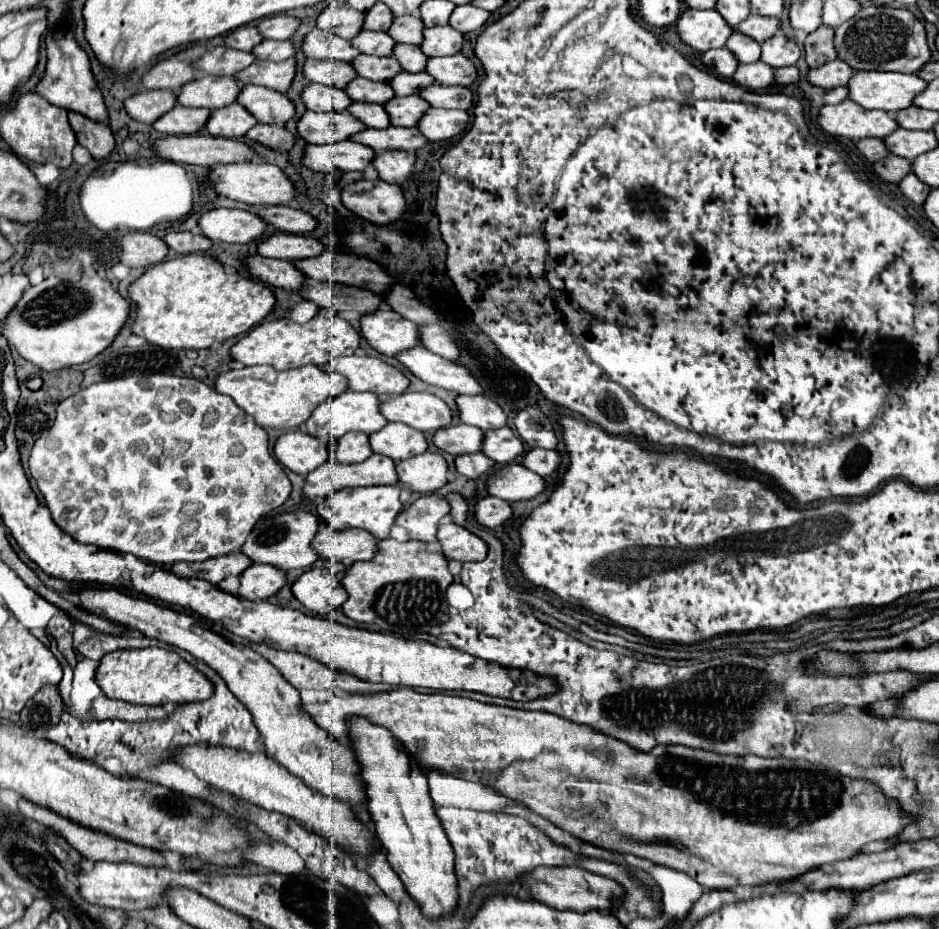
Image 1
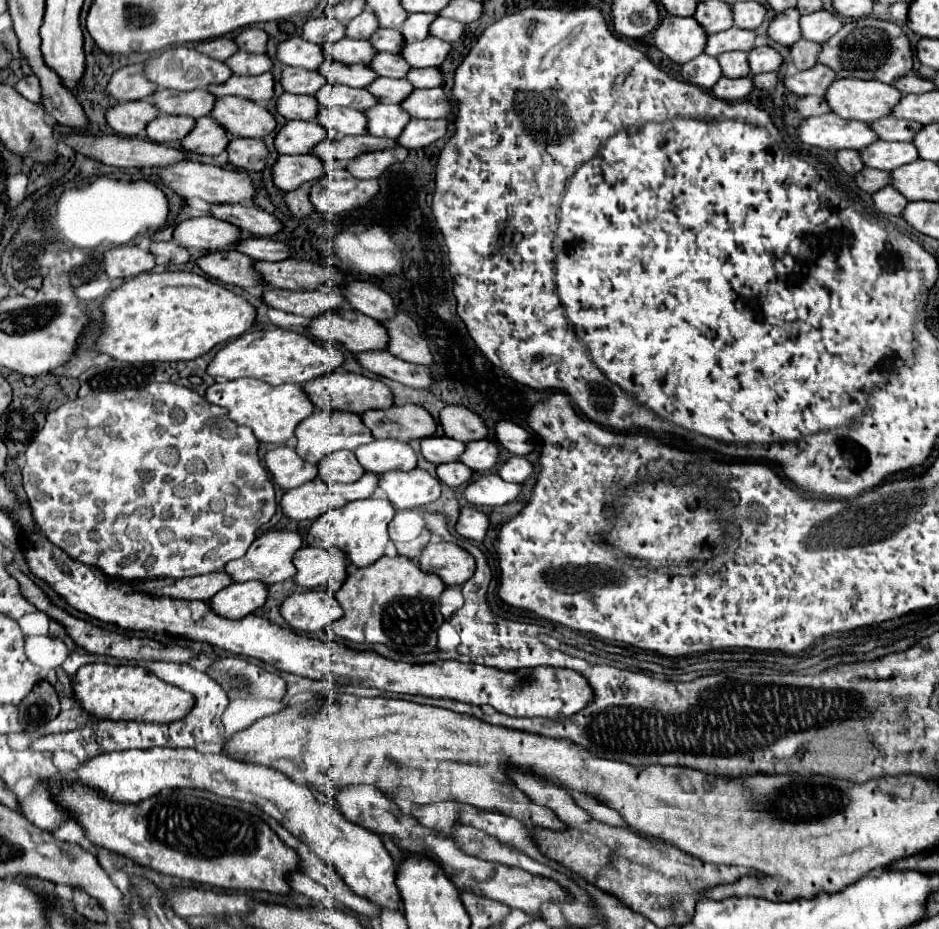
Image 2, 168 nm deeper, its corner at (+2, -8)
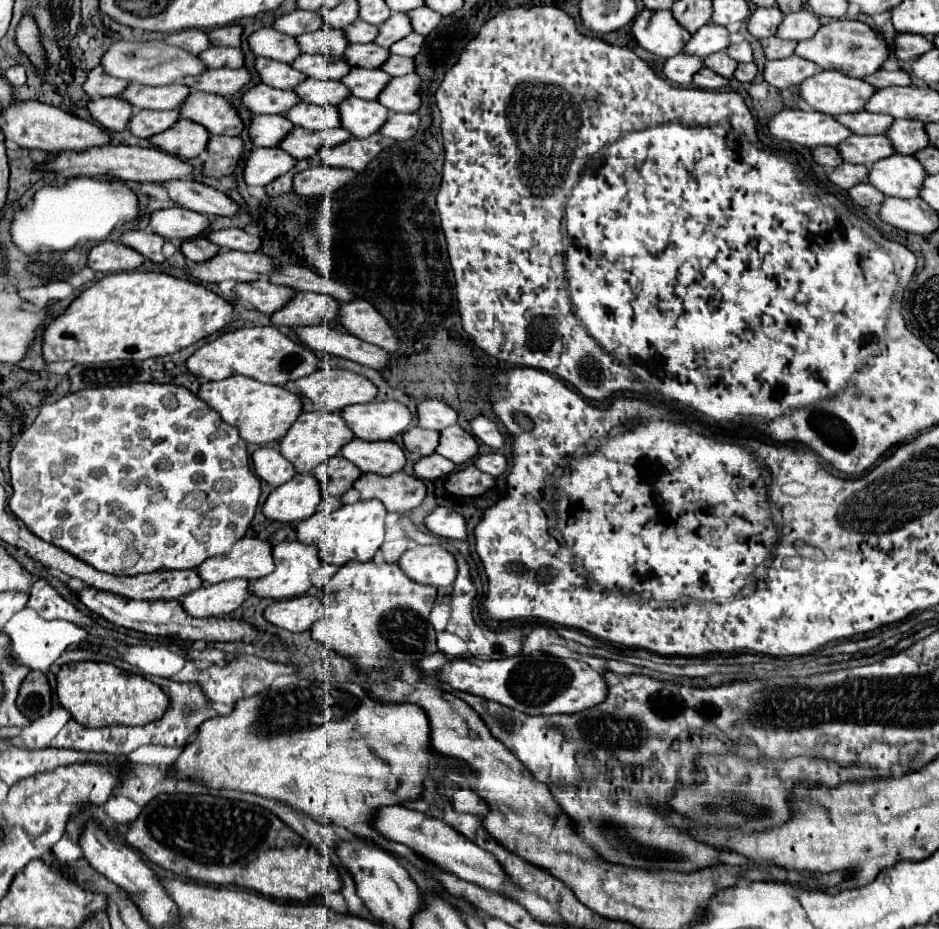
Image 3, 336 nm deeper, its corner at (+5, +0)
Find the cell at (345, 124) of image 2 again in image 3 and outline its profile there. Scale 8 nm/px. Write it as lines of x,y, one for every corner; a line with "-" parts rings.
299,102
285,116
295,126
307,130
329,130
341,126
341,114
337,106
313,106
309,102

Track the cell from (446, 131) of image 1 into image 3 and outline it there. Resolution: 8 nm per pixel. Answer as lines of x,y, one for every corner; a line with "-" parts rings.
391,114
389,120
383,124
381,134
393,140
409,140
417,134
421,126
421,116
415,114

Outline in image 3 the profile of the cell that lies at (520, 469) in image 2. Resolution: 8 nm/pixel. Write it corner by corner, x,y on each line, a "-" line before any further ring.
491,452
491,454
483,454
475,460
475,466
491,476
501,476
507,468
507,458
499,452

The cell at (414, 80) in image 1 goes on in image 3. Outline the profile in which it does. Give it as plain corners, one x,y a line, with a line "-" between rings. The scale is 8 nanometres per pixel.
353,68
341,82
351,90
353,96
359,96
363,100
377,100
377,96
383,92
383,88
389,84
391,76
383,70
361,70

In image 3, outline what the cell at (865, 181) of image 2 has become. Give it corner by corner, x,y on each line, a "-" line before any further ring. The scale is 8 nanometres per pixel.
841,164
837,166
835,170
829,172
829,180
845,190
853,188
855,184
867,180
867,174
869,174
869,168
867,166
857,166
857,164

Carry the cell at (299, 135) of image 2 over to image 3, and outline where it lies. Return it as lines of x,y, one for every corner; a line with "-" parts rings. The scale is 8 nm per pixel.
281,114
255,116
251,122
251,140
255,146
277,146
293,128
295,126

